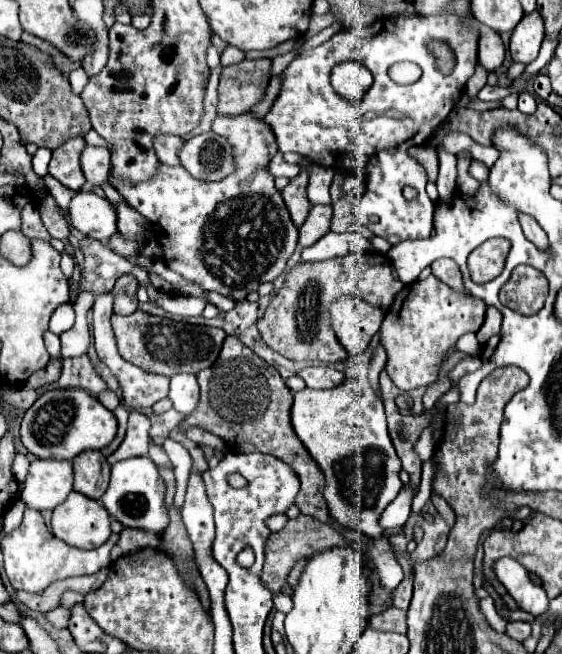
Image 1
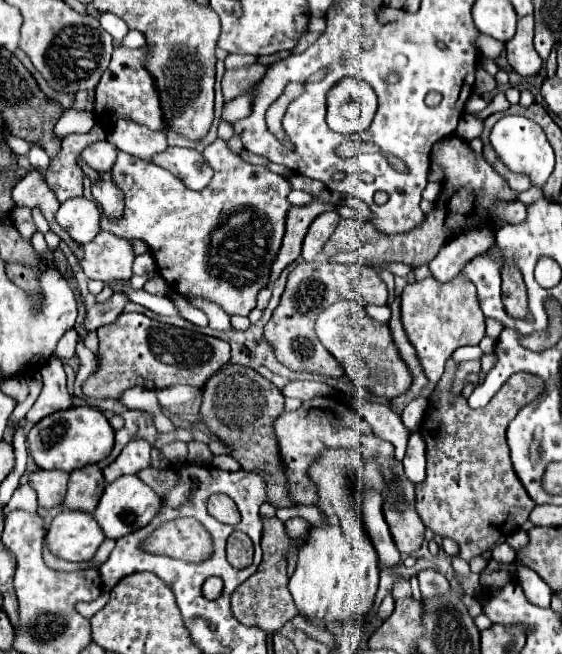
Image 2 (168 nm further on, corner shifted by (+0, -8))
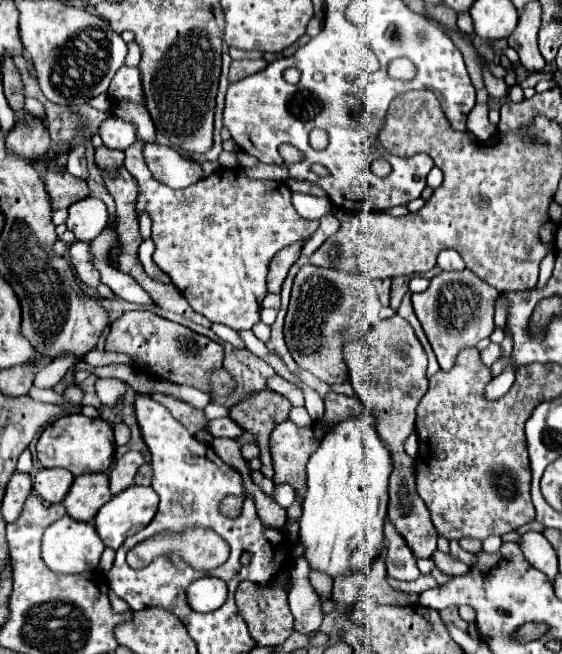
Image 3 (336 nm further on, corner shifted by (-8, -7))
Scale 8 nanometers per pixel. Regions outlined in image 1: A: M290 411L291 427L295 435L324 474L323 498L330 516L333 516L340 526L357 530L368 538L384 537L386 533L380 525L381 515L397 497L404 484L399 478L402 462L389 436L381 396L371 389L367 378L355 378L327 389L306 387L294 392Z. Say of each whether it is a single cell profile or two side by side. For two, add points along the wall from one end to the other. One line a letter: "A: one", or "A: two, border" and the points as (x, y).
A: one

